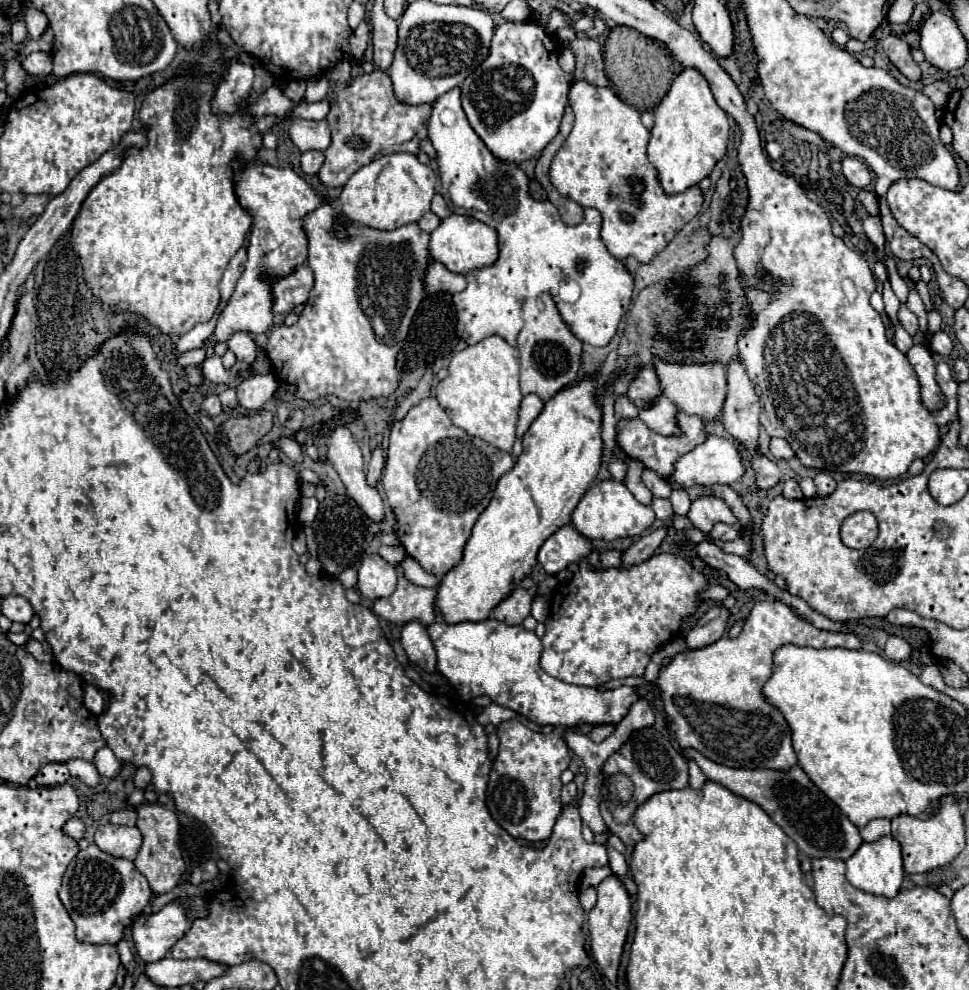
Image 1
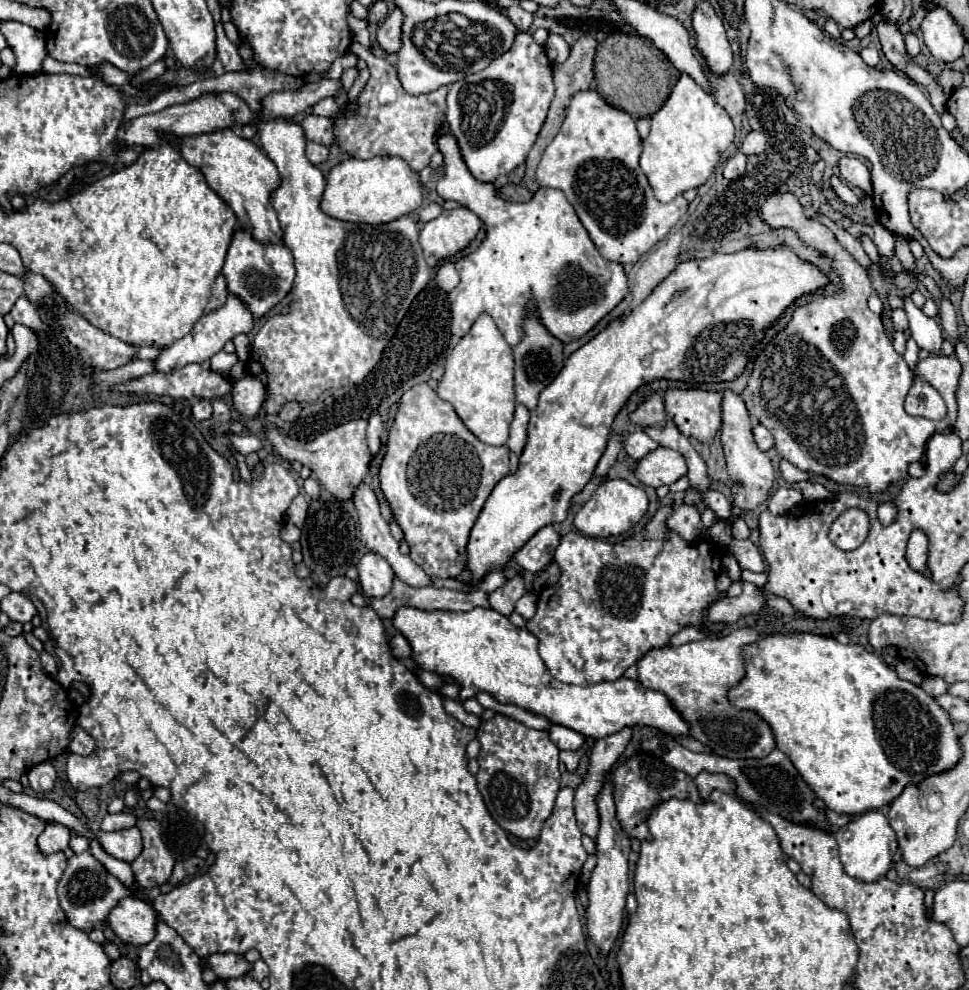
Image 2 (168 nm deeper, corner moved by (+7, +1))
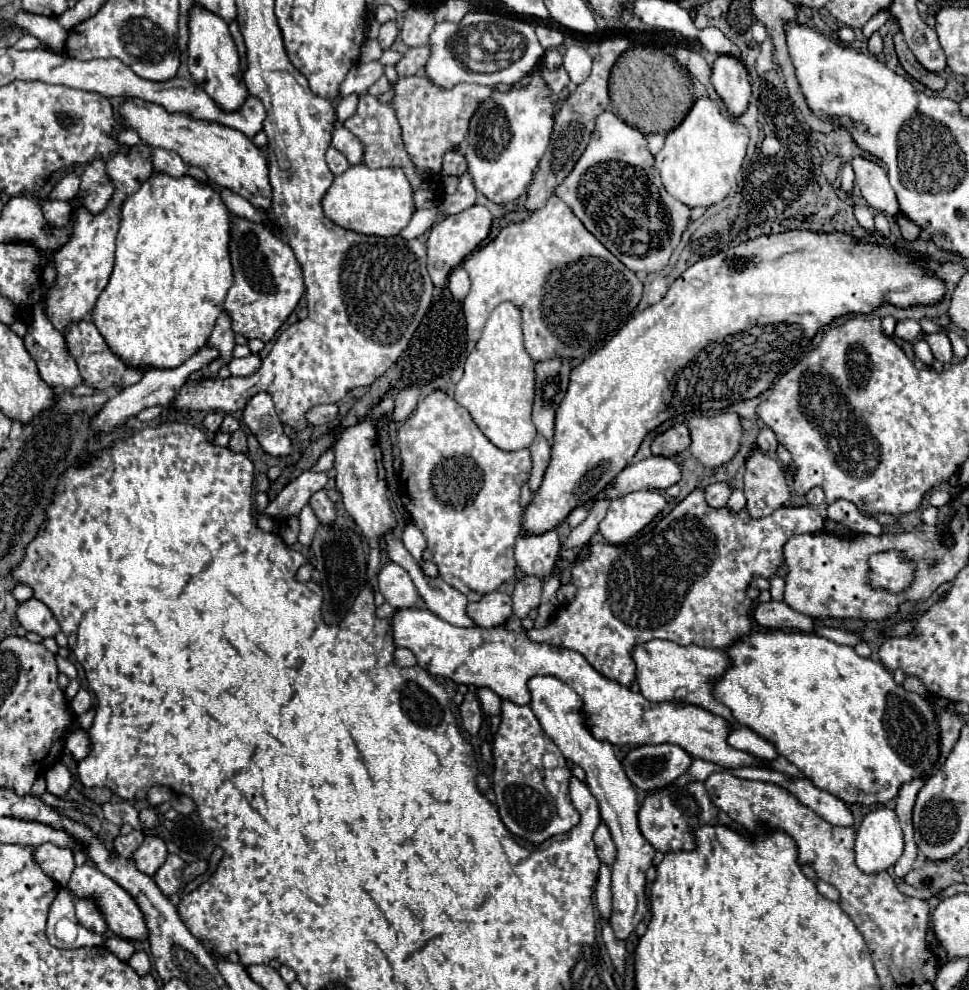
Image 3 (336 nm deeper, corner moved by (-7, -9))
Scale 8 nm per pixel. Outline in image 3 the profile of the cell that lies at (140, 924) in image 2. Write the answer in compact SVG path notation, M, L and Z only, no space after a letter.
M85 863L81 867L75 867L73 875L71 875L71 881L67 885L69 893L77 899L91 899L95 901L95 905L99 907L99 913L103 915L107 927L123 937L123 939L131 939L131 941L141 941L147 937L147 925L145 925L145 919L143 919L143 913L141 909L137 907L135 899L123 889L119 887L113 879L109 879L107 875L103 875L97 867L93 867L91 863Z

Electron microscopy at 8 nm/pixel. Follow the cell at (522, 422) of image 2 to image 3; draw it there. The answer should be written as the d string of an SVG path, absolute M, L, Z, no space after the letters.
M541 435L535 437L535 441L531 445L531 457L533 457L533 469L531 469L531 477L529 477L529 489L531 489L531 493L535 493L543 481L545 469L551 459L551 447L545 437L541 437Z

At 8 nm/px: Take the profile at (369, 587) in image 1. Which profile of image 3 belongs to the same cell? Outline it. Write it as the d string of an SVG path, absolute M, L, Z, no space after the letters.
M387 563L379 573L379 591L393 609L409 609L419 601L417 587L409 573L397 563Z

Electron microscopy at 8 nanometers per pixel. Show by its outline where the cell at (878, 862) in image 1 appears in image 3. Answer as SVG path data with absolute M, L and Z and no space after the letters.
M889 807L869 811L855 839L857 867L865 873L879 873L889 869L903 853L903 831L897 813Z

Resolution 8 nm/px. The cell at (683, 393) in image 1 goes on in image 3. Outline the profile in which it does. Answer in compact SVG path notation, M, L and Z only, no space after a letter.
M721 413L715 417L693 417L689 421L691 455L703 467L721 467L733 459L741 443L741 423L737 413Z

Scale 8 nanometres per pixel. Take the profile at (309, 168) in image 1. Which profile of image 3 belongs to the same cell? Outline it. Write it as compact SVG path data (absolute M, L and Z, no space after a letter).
M329 147L329 149L327 149L327 165L329 165L329 169L331 169L331 173L333 173L333 175L341 175L341 173L349 167L349 163L347 163L345 155L343 155L341 151L333 149L333 147Z

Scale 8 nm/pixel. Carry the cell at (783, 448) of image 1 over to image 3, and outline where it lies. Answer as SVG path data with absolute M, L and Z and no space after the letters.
M763 427L761 431L759 431L759 435L757 435L757 447L761 449L761 451L765 451L765 453L775 453L775 449L777 449L777 439L775 439L775 433L769 429L769 427Z

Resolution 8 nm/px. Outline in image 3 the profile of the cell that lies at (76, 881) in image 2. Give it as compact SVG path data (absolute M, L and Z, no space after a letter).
M77 899L75 909L77 909L77 921L83 927L87 927L89 931L95 931L99 935L103 935L107 931L107 923L91 899Z

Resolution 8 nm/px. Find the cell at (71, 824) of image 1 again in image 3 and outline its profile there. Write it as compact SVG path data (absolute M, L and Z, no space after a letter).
M43 843L43 845L35 847L33 859L43 869L43 873L47 877L51 877L59 887L65 887L69 883L69 877L75 869L71 849L61 849L51 843Z

